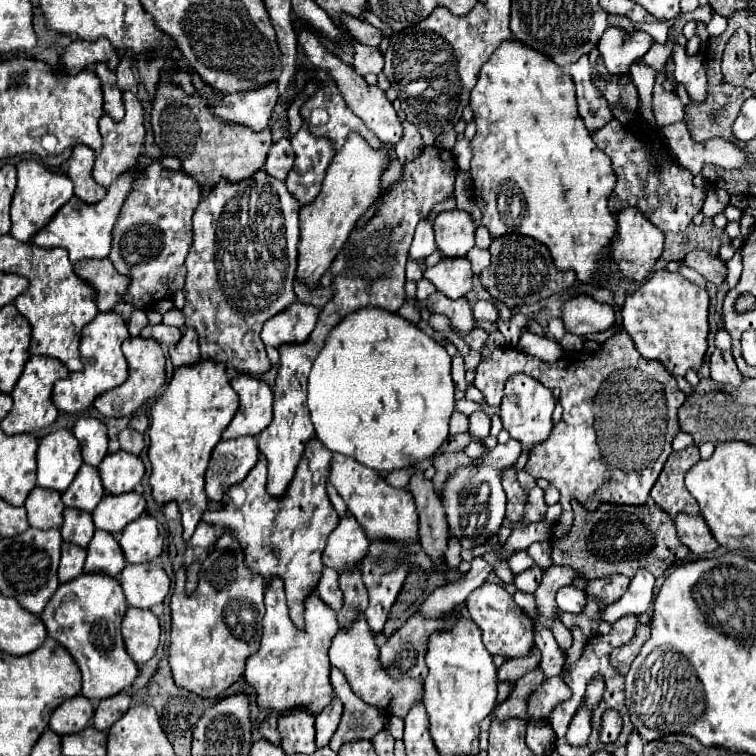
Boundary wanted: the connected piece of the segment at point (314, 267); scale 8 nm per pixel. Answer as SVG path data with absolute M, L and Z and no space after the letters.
M351 133L343 145L343 149L333 157L321 193L309 205L303 205L299 211L301 223L301 241L299 241L299 265L297 265L297 281L303 281L307 287L315 287L323 273L331 267L333 259L345 245L349 233L353 231L357 219L367 211L367 207L379 197L381 175L387 169L391 159L387 159L387 151L373 151L361 135Z

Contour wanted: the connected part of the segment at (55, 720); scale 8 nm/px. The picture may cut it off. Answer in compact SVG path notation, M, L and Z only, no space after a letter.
M77 695L77 697L71 697L67 699L65 703L61 703L51 719L49 719L49 727L57 733L57 735L67 735L67 733L77 733L77 731L83 731L91 717L95 713L95 705L93 701L89 701L87 697L83 695Z

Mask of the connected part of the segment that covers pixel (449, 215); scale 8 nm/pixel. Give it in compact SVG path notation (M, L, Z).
M445 211L435 217L435 243L445 257L465 257L475 245L473 221L465 211Z

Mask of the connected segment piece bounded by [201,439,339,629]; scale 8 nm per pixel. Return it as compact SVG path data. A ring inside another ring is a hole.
M313 439L307 445L307 451L299 463L299 469L285 493L283 499L275 499L265 491L267 481L267 461L261 457L259 463L249 471L241 487L247 497L238 507L229 500L228 490L223 498L223 506L215 511L203 513L205 523L221 525L225 531L231 531L239 545L243 547L247 569L263 579L271 581L273 577L283 579L289 617L295 627L303 629L303 613L305 599L315 591L321 573L323 573L323 547L327 545L327 535L339 525L339 517L329 503L325 485L327 485L327 469L331 461L331 451L327 451L319 439Z

